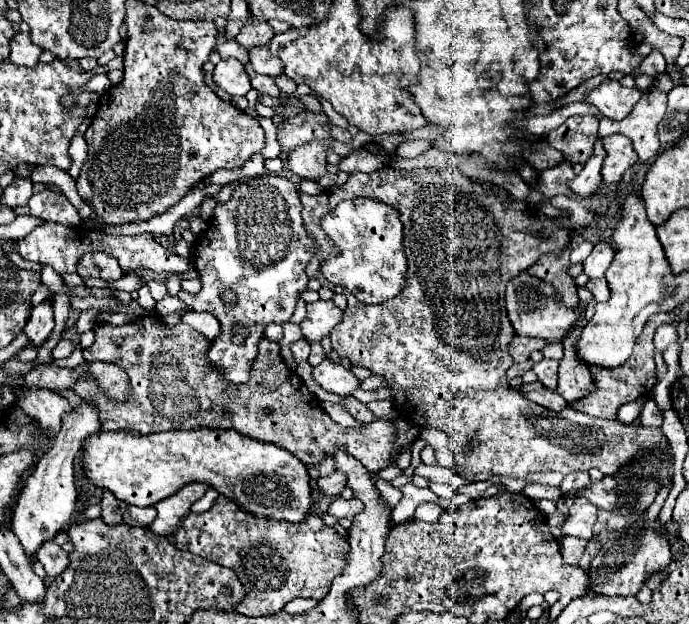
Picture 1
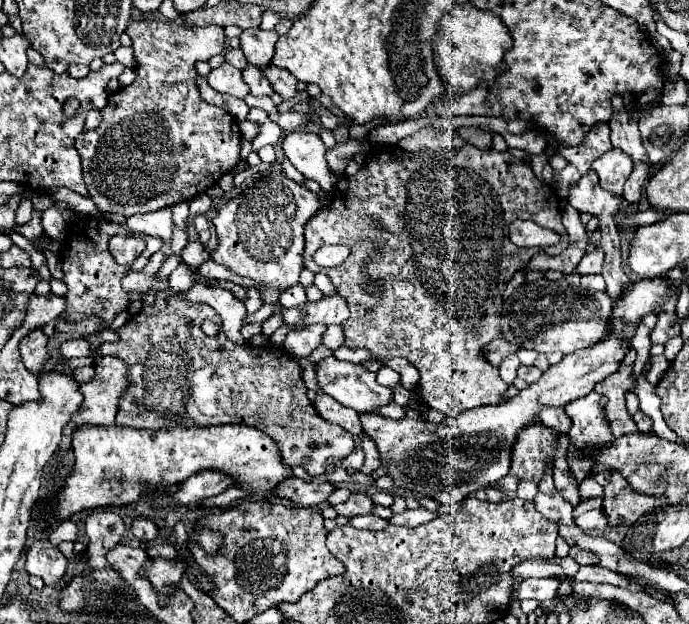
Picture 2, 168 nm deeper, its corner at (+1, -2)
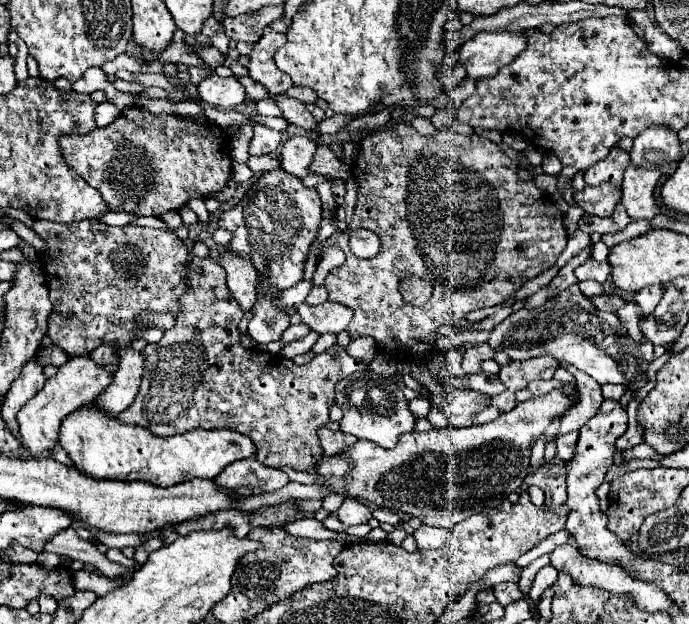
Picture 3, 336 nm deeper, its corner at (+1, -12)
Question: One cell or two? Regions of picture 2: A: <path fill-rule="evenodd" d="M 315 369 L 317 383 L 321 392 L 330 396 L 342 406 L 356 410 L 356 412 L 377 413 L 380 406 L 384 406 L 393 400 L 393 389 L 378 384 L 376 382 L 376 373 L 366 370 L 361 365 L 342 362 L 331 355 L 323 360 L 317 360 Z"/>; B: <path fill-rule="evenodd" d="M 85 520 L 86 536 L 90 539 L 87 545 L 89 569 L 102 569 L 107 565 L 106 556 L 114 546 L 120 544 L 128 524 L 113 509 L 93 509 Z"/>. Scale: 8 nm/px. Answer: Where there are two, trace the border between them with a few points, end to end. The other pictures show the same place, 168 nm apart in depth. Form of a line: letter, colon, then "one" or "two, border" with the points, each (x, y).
A: one
B: one

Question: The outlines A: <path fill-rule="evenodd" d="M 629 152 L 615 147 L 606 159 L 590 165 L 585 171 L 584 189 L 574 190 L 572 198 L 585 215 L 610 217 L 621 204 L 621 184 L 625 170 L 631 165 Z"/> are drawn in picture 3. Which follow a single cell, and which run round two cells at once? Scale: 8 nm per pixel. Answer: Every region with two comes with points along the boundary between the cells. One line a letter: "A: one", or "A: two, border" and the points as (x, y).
A: two, border (587, 185), (608, 182), (620, 189)

